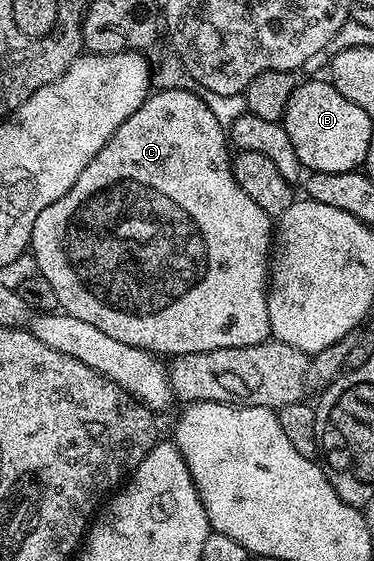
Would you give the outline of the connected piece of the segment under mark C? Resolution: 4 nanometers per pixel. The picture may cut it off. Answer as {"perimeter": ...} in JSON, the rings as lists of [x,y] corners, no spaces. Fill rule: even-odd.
{"perimeter":[[[183,89],[154,90],[145,104],[109,138],[107,145],[95,153],[95,157],[79,173],[79,181],[59,197],[39,217],[35,217],[33,232],[29,238],[31,253],[37,262],[40,275],[55,288],[55,297],[60,310],[71,317],[79,317],[79,321],[87,321],[87,325],[95,325],[107,337],[115,337],[115,341],[123,341],[123,345],[138,347],[144,351],[152,351],[158,357],[172,357],[187,353],[203,353],[211,349],[231,349],[243,345],[259,345],[270,338],[269,314],[269,261],[273,245],[274,220],[243,189],[233,176],[231,147],[227,142],[227,131],[220,121],[207,109],[196,90]]]}

